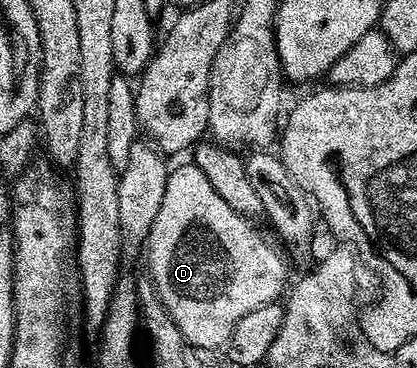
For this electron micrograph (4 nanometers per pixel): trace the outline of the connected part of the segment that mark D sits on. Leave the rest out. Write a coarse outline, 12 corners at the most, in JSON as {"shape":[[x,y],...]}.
{"shape":[[170,173],[150,271],[198,351],[286,293],[280,252],[203,176]]}

